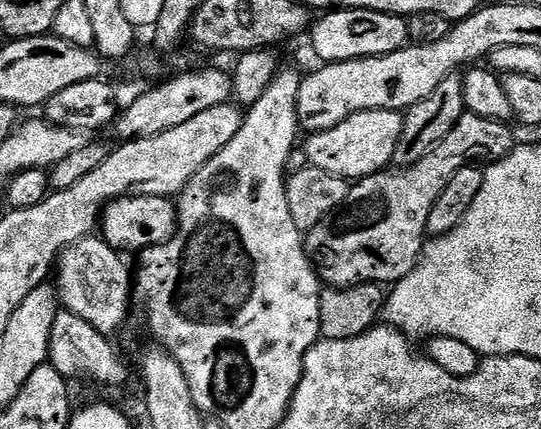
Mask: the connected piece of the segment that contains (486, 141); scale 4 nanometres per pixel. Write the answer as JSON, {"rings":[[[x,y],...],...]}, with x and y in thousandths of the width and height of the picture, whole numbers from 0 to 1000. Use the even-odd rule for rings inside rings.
{"rings":[[[861,266],[789,361],[774,368],[774,378],[732,396],[695,401],[658,422],[628,485],[610,503],[599,503],[562,543],[564,590],[571,594],[586,641],[603,664],[617,671],[640,671],[651,662],[725,667],[752,648],[789,566],[789,508],[797,499],[797,480],[804,480],[804,462],[819,452],[819,434],[834,424],[834,406],[850,392],[869,389],[871,378],[889,378],[882,373],[928,373],[952,343],[941,296],[939,287],[922,280]]]}

